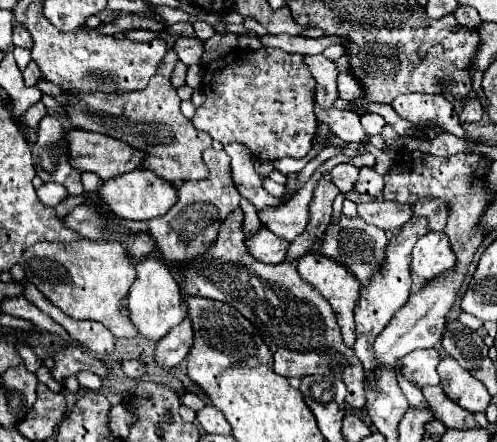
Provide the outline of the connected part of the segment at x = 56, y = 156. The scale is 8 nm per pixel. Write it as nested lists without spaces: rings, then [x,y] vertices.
[[[46,115],[38,125],[38,139],[32,145],[32,157],[36,175],[48,183],[60,183],[64,185],[70,195],[82,195],[84,187],[80,183],[80,171],[76,171],[66,161],[66,145],[62,145],[64,129],[58,123],[58,119]]]

